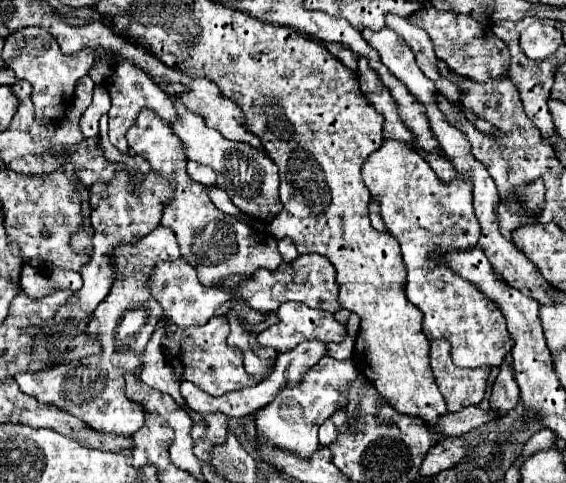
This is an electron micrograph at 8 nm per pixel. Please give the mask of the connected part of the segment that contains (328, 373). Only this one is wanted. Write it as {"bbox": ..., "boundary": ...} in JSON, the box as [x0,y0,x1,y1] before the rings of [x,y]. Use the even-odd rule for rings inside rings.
{"bbox":[255,358,357,458],"boundary":[[[321,358],[293,388],[281,390],[271,404],[255,412],[255,426],[259,440],[269,440],[273,446],[291,450],[301,458],[311,456],[317,446],[317,430],[319,426],[335,414],[339,406],[347,404],[347,386],[357,378],[357,370],[353,360],[335,360]]]}

